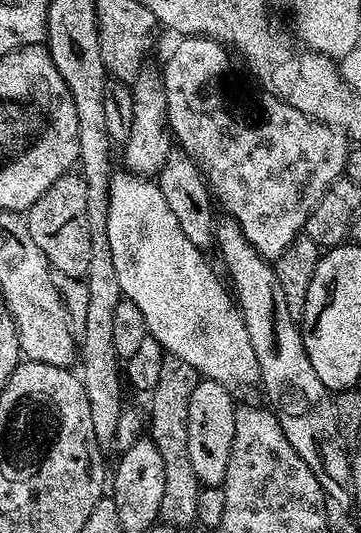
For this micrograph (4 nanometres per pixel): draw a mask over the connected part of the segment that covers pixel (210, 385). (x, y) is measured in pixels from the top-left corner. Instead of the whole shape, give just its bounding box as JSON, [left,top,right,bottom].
[188,380,236,486]

